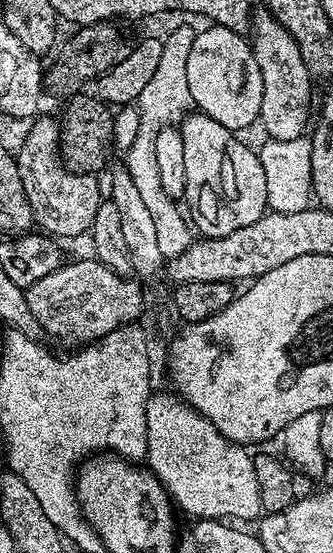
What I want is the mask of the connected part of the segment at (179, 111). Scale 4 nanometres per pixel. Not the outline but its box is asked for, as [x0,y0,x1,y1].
[123,24,197,258]

